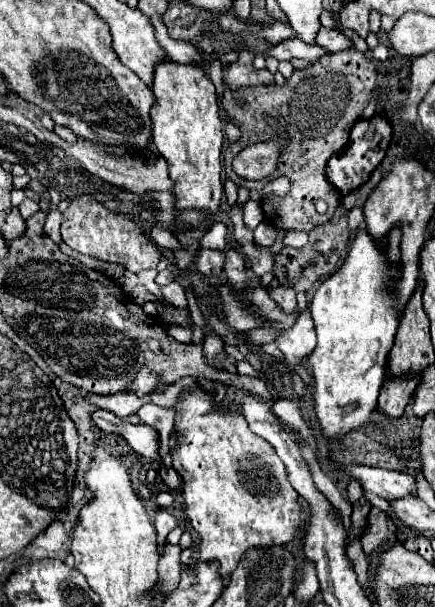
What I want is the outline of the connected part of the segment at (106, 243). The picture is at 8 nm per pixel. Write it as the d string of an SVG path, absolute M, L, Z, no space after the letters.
M87 196L75 198L71 206L63 212L61 238L65 244L71 244L73 250L81 254L89 254L91 258L103 262L121 264L129 272L157 268L161 258L161 248L143 232L141 226L137 226L129 218L119 218L119 214L111 214L111 210L103 208L101 202L95 202L95 198L87 198Z

